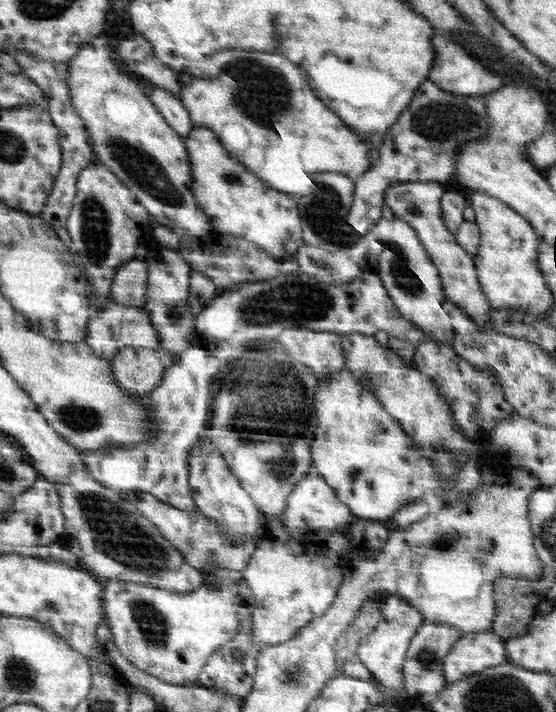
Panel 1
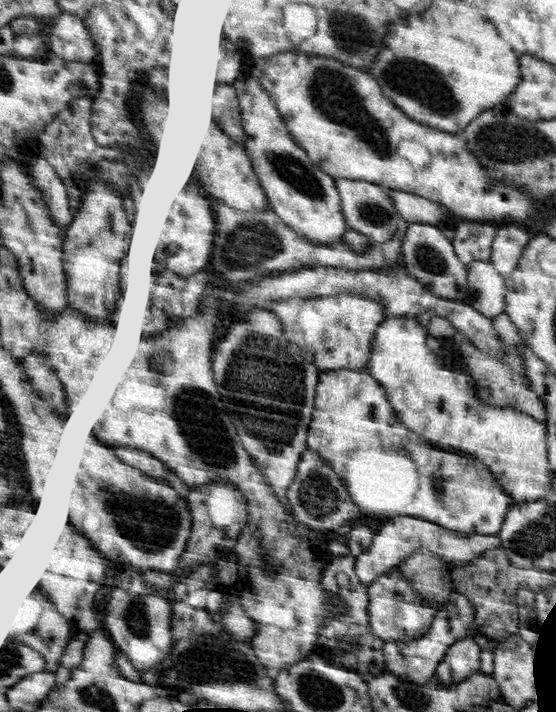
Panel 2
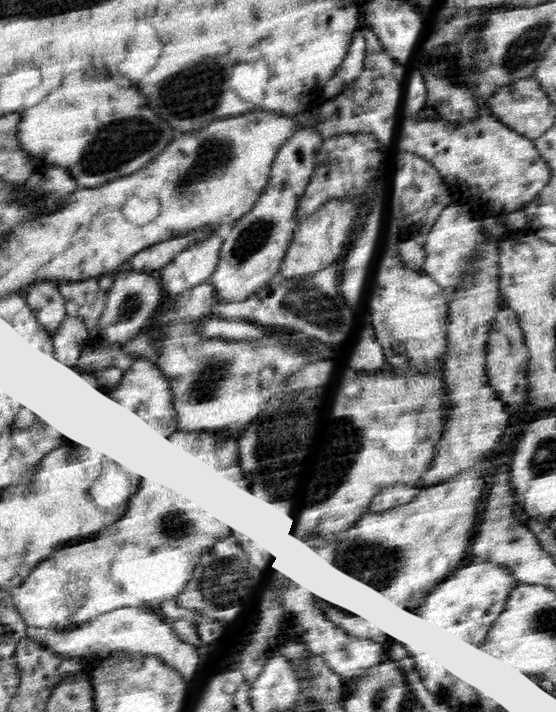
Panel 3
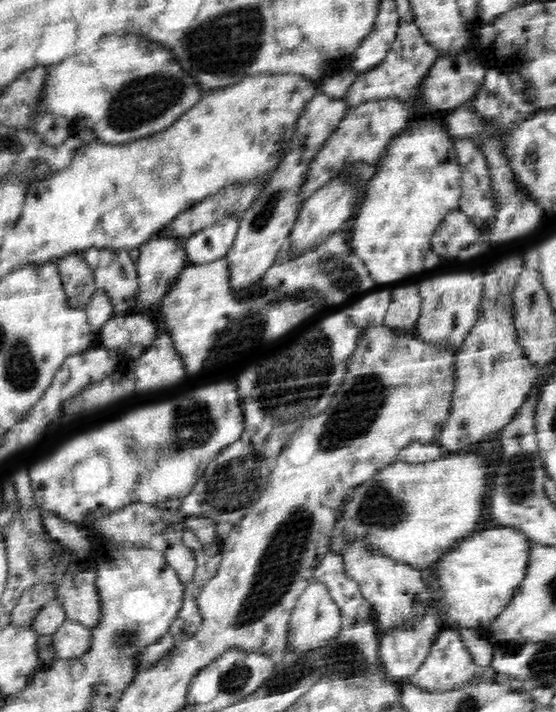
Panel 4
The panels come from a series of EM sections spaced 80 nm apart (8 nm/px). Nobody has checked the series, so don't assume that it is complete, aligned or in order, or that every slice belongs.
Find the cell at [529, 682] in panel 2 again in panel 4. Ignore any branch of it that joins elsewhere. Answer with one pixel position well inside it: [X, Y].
[9, 659]

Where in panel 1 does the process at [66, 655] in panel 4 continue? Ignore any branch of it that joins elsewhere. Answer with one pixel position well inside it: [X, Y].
[474, 653]

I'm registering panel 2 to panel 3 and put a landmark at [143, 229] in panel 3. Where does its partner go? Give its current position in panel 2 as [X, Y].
[414, 177]

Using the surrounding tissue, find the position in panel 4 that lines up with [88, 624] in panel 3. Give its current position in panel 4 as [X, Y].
[103, 512]

